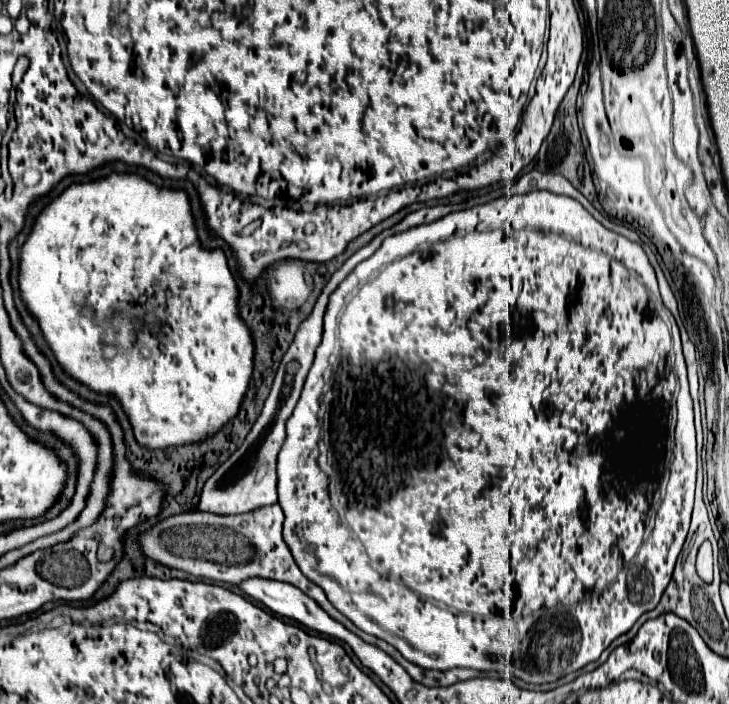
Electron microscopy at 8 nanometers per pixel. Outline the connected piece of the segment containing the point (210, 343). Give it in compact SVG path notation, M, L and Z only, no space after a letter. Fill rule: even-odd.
M112 172L110 176L104 176L104 178L98 178L94 182L86 182L86 184L70 184L60 196L52 198L50 204L46 204L38 212L38 216L34 218L33 229L21 247L18 281L21 298L37 320L46 342L53 350L56 360L60 362L60 366L62 364L66 366L68 360L70 360L72 366L64 368L68 376L72 376L74 380L78 380L82 384L86 382L84 386L88 386L96 394L112 394L112 396L116 396L120 400L120 404L122 404L124 414L130 420L134 438L136 438L136 442L142 448L166 450L166 448L178 448L178 446L188 446L188 444L200 444L200 442L206 442L208 438L216 436L228 422L232 422L238 416L238 412L242 408L242 402L244 402L244 396L248 392L250 380L252 380L252 372L254 372L254 336L252 336L252 330L248 328L246 320L240 316L240 308L238 308L240 290L238 290L234 274L232 274L232 270L228 266L228 258L226 258L222 248L214 248L214 250L202 248L198 232L196 232L192 206L190 206L188 194L184 190L158 188L156 184L148 182L146 178L142 178L138 174L120 174L120 172ZM128 302L140 302L144 306L144 314L142 314L140 320L138 318L130 318L130 314L124 312L124 310L114 310L114 308L124 306ZM104 318L106 318L108 328L112 326L114 318L120 318L120 320L114 322L114 330L108 330L108 328L104 328L104 322L102 322ZM118 322L122 322L122 324L130 326L134 332L138 332L130 352L122 352L118 346L108 344L106 340L102 340L106 332L118 334L118 326L116 326ZM160 322L166 322L166 326L156 328Z

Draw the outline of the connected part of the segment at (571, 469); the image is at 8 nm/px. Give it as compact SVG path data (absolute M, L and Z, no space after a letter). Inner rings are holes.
M550 192L502 196L488 204L474 206L462 212L452 212L432 224L422 224L386 238L382 242L382 248L374 256L358 264L338 286L338 290L331 294L323 318L322 342L315 352L314 364L306 376L300 400L286 422L286 440L278 454L278 504L284 510L284 542L288 544L298 568L310 582L318 584L324 594L328 594L332 606L340 610L356 628L386 640L406 660L412 660L412 664L420 664L420 668L474 668L482 672L496 670L510 672L516 678L522 678L524 682L544 684L554 682L598 660L614 638L626 634L644 612L654 610L658 606L688 534L695 499L696 438L674 436L678 424L678 376L684 376L684 370L678 370L674 362L676 346L680 346L683 356L679 328L662 301L654 268L644 250L636 242L604 228L572 198L556 196ZM396 264L404 266L404 272L398 276L398 280L400 286L408 286L408 300L398 300L400 294L396 294ZM400 312L408 316L408 324L406 332L404 328L398 328L398 340L402 338L404 344L398 346L396 352L396 322L400 320ZM335 334L338 334L340 352L344 352L344 358L350 358L350 380L358 380L344 380L344 376L340 376L340 368L334 368L332 400L326 408L326 424L322 436L322 440L330 448L328 460L332 468L340 468L334 466L334 462L338 462L338 436L342 436L342 428L346 428L344 420L350 412L352 480L340 480L340 470L334 470L332 478L338 496L336 508L346 506L344 502L348 498L348 490L354 488L354 498L346 510L346 516L338 514L332 508L328 496L328 476L318 468L318 441L322 426L318 412L326 385L324 370L329 366L332 346L336 344ZM308 544L314 544L318 552L306 554L304 548ZM636 554L638 566L632 564ZM620 570L622 582L614 582ZM554 610L560 612L558 624L554 626L554 638L524 640L532 624L542 614Z

